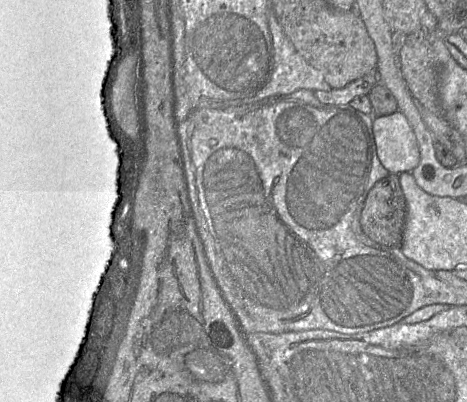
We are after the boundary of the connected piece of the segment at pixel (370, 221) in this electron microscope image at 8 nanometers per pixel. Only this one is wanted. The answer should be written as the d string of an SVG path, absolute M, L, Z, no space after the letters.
M388 174L368 192L360 213L365 235L381 248L401 246L406 221L406 200L399 176Z

